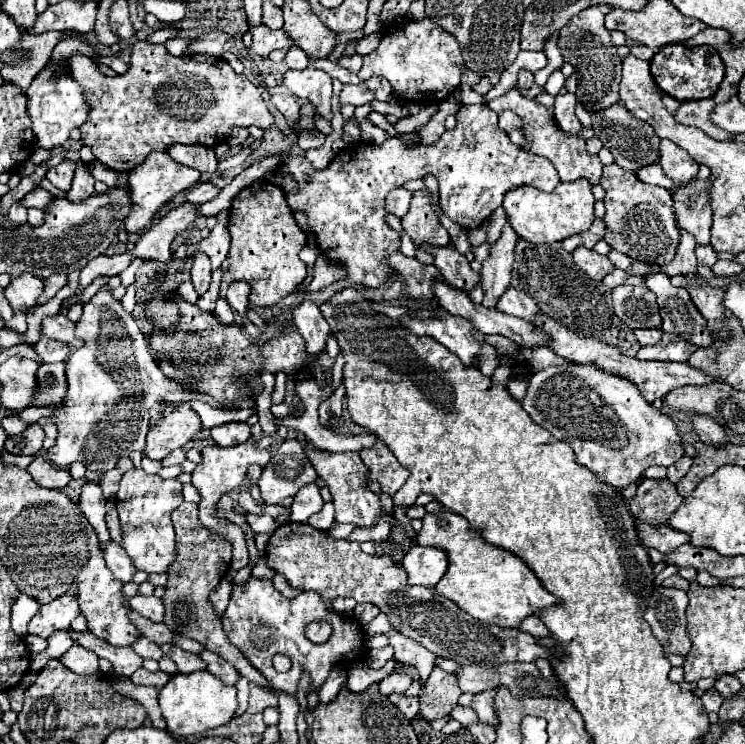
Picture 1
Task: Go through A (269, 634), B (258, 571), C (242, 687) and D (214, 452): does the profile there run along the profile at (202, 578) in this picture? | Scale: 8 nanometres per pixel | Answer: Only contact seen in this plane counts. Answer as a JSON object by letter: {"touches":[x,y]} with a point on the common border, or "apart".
{"A":{"touches":[245,656]},"B":"apart","C":{"touches":[246,678]},"D":{"touches":[218,534]}}

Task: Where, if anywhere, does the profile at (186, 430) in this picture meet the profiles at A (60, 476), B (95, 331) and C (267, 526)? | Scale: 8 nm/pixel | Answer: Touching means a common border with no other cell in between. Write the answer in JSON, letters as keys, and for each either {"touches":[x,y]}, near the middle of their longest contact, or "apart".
{"A":"apart","B":{"touches":[145,437]},"C":"apart"}

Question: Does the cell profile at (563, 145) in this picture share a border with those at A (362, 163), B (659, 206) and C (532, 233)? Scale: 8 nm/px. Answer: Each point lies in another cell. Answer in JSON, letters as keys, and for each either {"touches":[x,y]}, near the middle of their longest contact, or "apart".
{"A":{"touches":[546,158]},"B":{"touches":[601,174]},"C":{"touches":[578,179]}}

